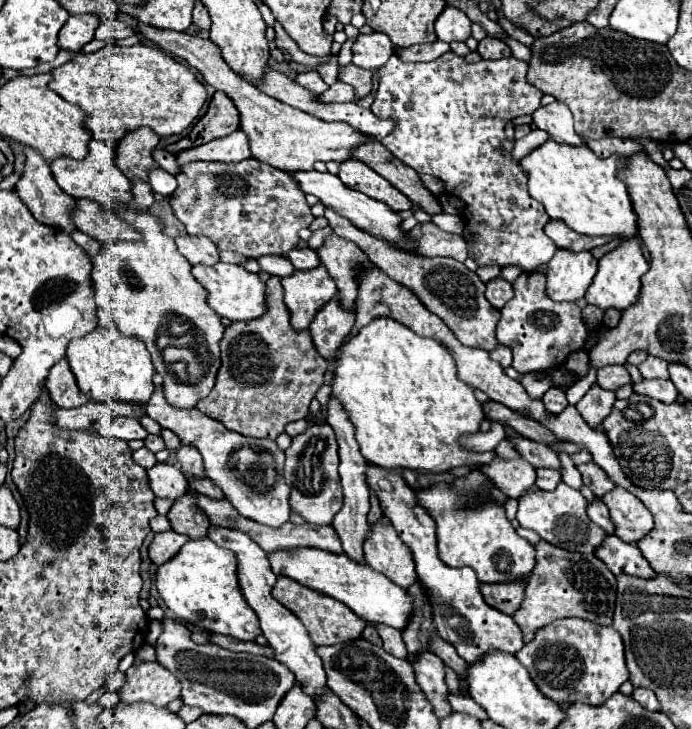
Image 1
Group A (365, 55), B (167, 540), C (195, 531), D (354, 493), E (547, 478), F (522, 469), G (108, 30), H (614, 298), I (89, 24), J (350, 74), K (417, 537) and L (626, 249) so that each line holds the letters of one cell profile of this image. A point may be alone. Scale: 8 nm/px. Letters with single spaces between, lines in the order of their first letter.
A
B
C
D
E
F
G
H L
I
J
K

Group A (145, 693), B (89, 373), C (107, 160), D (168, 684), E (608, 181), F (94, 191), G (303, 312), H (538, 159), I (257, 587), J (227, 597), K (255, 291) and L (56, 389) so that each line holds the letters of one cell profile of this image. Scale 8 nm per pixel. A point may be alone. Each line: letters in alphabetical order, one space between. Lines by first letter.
A D
B
C F
E H
G
I
J
K
L

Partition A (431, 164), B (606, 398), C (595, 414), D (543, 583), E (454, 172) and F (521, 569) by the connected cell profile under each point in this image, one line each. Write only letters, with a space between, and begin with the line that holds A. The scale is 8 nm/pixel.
A E
B C
D
F

